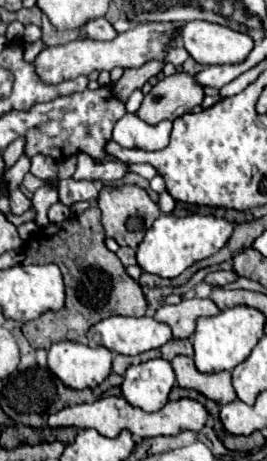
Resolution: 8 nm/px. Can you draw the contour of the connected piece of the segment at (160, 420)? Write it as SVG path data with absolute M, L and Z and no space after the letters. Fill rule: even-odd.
M102 397L94 403L82 403L74 407L64 407L62 411L48 417L50 427L78 427L78 429L96 429L104 437L116 437L122 429L128 429L130 433L146 439L146 437L158 437L158 435L178 435L180 431L200 431L206 423L206 409L194 399L178 399L168 401L160 411L146 413L138 407L132 407L124 397Z

